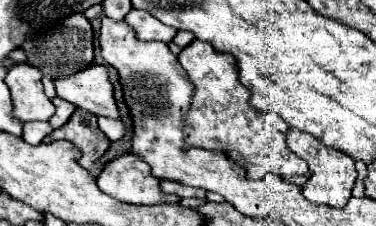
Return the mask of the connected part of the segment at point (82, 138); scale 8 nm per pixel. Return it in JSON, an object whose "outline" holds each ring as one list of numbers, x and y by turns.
{"outline":[[76,108,76,112,70,116,70,120,64,124,64,128,56,128,52,134,48,134,44,138,44,142,56,142,56,140,68,140,82,152,82,156,78,160,78,164,82,168,92,168,92,164,110,146,110,140,98,128,96,116,92,112,86,112,80,108]]}

